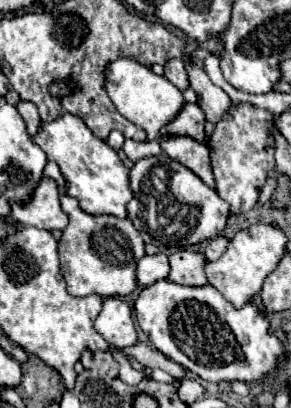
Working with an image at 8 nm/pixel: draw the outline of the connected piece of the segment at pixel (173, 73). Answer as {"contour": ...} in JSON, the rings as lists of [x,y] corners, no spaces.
{"contour":[[[168,60],[166,66],[164,66],[164,76],[180,90],[186,90],[190,86],[188,82],[188,74],[186,74],[186,68],[184,68],[184,62],[182,60]]]}

